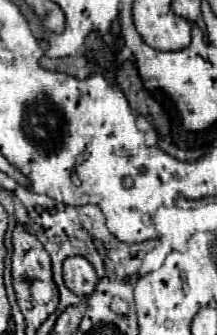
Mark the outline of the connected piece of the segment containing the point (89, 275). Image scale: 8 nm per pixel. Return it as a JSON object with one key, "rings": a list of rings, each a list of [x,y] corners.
{"rings":[[[71,256],[63,262],[63,280],[77,296],[91,296],[97,284],[97,274],[87,258]]]}

